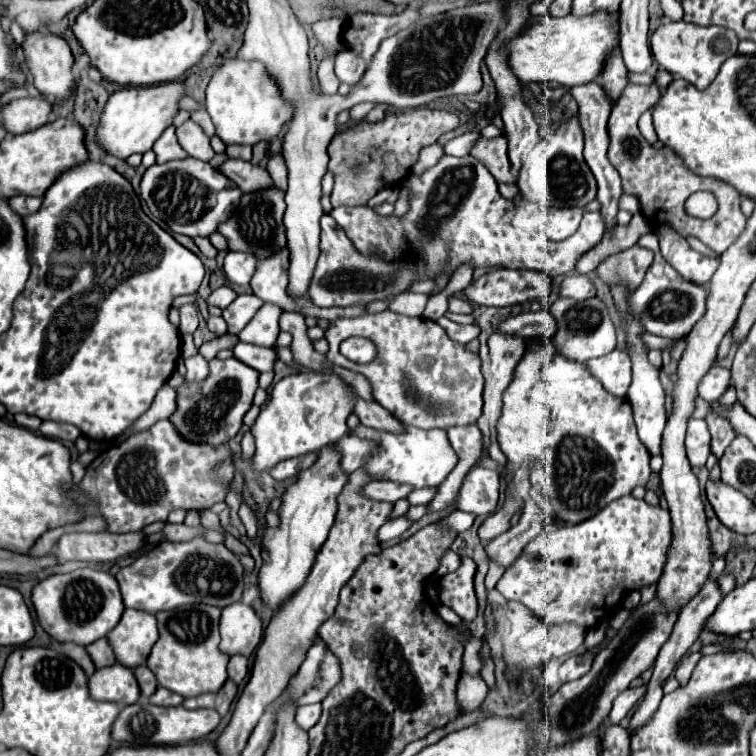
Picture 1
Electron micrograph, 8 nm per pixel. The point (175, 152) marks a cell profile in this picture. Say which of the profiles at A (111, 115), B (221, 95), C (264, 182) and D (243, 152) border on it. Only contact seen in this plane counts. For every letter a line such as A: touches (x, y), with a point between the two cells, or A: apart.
A: touches (160, 135)
B: apart
C: apart
D: apart

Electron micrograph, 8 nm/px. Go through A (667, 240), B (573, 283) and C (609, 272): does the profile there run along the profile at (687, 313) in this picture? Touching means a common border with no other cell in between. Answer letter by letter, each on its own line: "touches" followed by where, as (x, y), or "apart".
A: touches (671, 264)
B: apart
C: touches (649, 266)

